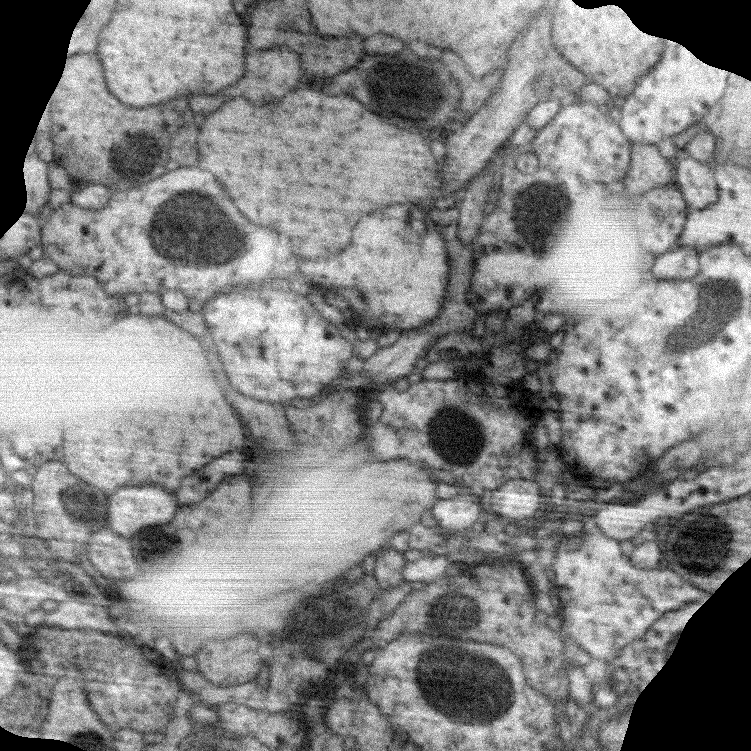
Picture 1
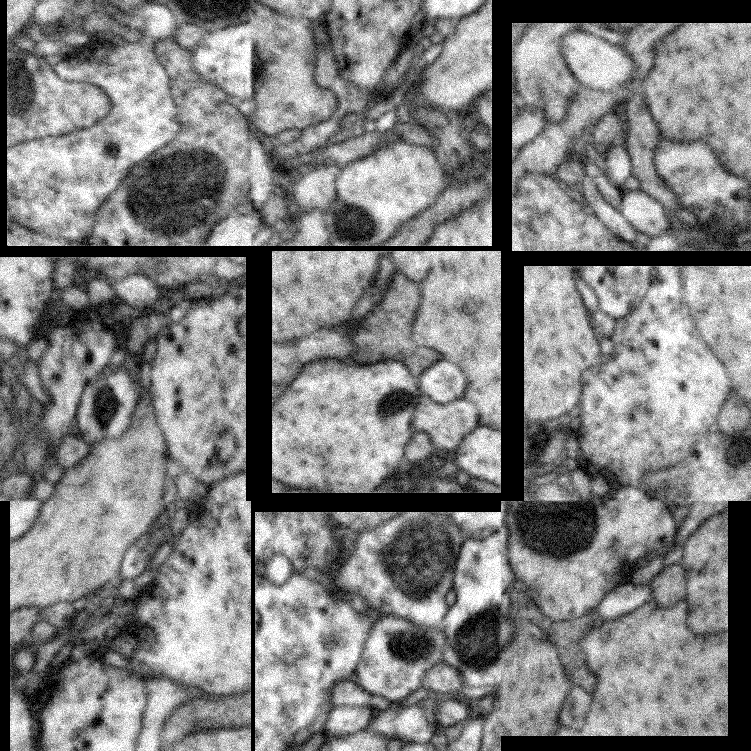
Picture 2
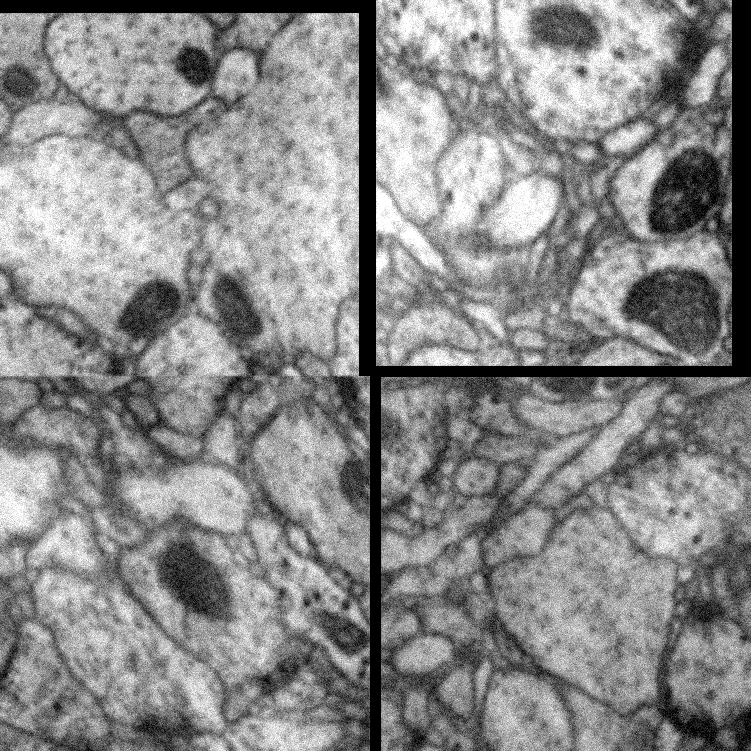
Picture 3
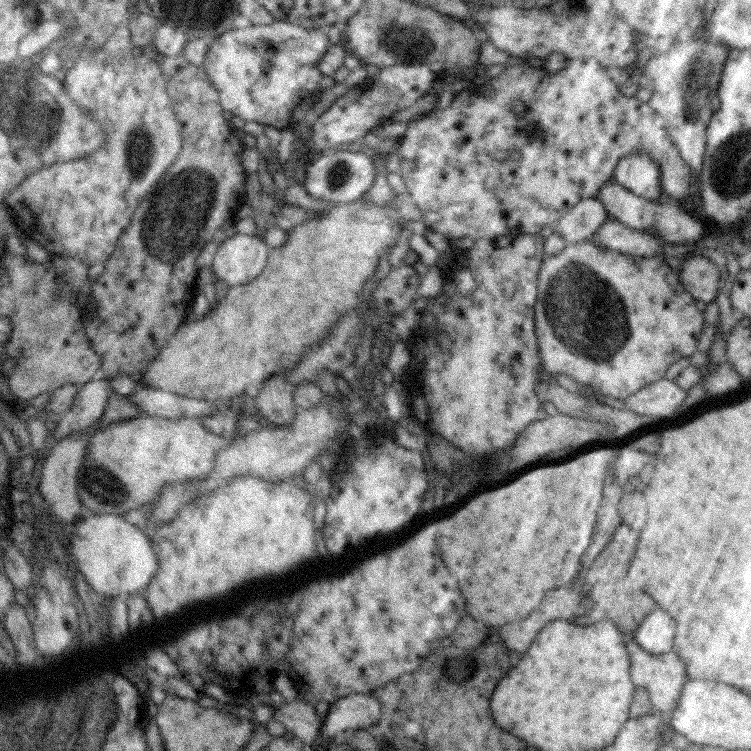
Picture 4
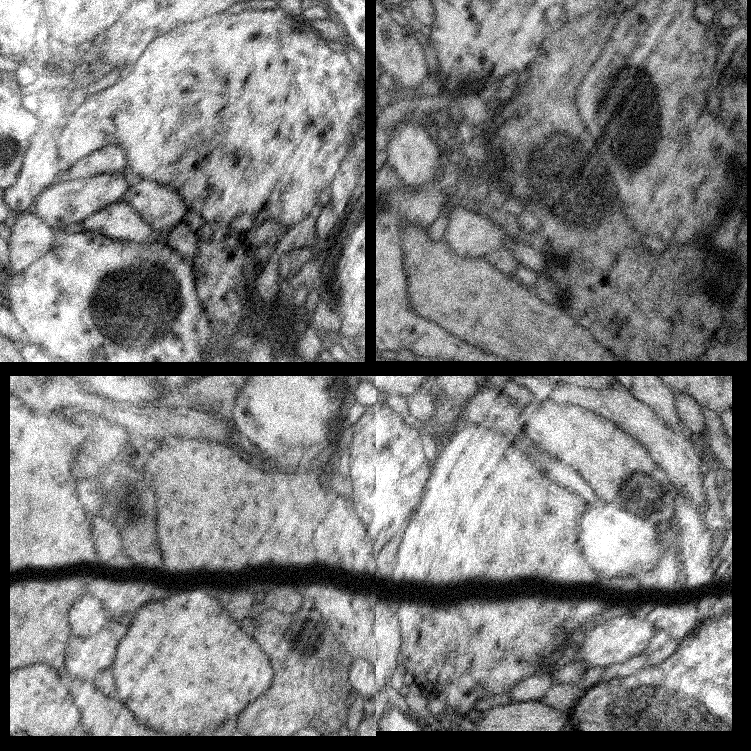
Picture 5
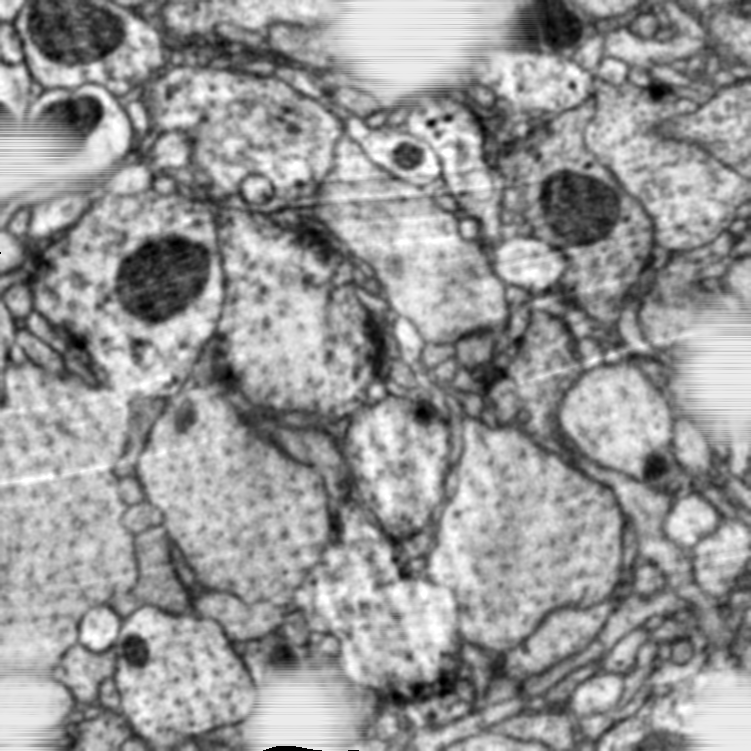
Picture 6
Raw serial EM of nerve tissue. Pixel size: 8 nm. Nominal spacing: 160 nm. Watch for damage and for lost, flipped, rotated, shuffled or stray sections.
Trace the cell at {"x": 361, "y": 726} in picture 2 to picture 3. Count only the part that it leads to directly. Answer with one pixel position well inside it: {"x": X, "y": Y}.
{"x": 627, "y": 138}

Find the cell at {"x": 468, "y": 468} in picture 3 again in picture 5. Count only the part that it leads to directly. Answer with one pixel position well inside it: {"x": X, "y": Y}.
{"x": 623, "y": 638}

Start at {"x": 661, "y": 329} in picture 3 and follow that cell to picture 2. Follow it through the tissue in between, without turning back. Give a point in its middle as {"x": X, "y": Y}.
{"x": 407, "y": 566}

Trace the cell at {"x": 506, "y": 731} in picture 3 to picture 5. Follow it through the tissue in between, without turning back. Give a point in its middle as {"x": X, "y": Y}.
{"x": 613, "y": 460}

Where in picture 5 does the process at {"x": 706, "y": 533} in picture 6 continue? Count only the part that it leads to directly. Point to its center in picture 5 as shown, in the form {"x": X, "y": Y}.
{"x": 621, "y": 545}

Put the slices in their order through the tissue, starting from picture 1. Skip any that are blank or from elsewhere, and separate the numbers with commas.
1, 5, 4, 2, 6, 3

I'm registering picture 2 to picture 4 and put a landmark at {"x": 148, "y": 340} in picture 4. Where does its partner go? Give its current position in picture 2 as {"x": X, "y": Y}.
{"x": 377, "y": 71}

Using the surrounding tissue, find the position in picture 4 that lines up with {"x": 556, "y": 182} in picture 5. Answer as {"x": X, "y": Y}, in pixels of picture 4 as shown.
{"x": 193, "y": 209}

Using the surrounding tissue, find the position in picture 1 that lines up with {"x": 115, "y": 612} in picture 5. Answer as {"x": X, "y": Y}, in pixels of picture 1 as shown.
{"x": 264, "y": 11}

